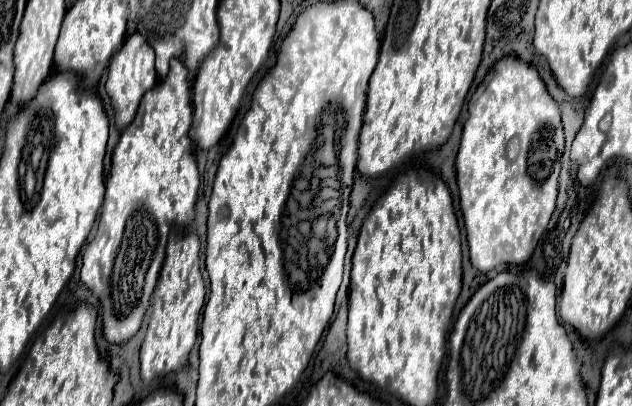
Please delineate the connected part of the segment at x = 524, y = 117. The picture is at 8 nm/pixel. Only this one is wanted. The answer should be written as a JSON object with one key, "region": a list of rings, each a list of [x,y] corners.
{"region":[[[514,55],[500,59],[488,71],[486,79],[478,85],[476,93],[468,101],[468,113],[470,117],[464,123],[462,141],[456,157],[456,179],[460,187],[460,207],[468,233],[470,261],[478,271],[488,273],[500,263],[520,265],[532,257],[536,243],[556,207],[564,133],[560,109],[550,97],[538,71]]]}

